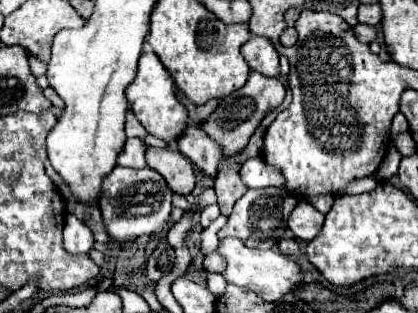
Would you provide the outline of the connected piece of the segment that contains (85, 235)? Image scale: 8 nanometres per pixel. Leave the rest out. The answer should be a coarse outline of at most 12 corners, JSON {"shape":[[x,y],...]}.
{"shape":[[66,216],[68,254],[88,254],[94,236],[76,216]]}

